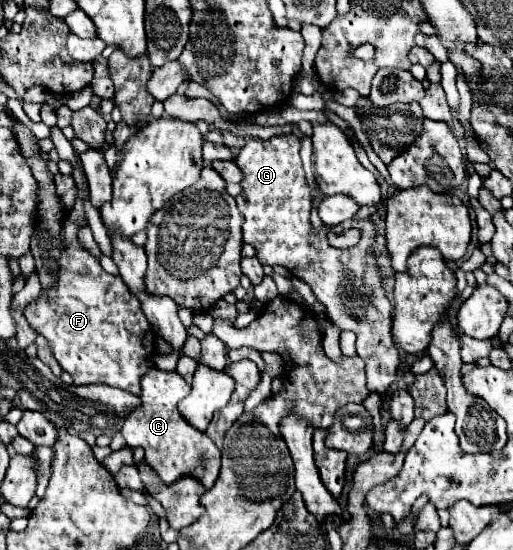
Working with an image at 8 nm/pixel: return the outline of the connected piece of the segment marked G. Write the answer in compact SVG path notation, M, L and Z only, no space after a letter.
M282 134L274 136L266 142L246 138L246 144L242 150L234 156L236 166L244 174L242 184L242 194L236 196L238 210L244 214L244 242L252 244L258 252L258 260L262 264L280 264L292 272L292 276L304 280L310 284L318 300L326 306L326 316L332 324L336 324L340 330L352 330L358 336L358 356L366 362L366 386L370 392L380 394L380 406L384 406L388 390L394 380L400 378L400 356L392 340L392 304L386 298L382 290L382 274L376 266L376 258L372 254L372 244L374 244L374 222L372 220L348 220L344 224L334 226L336 234L342 234L344 230L358 228L362 232L362 238L356 246L352 248L332 248L326 238L326 228L316 230L310 224L310 192L308 192L308 182L304 178L304 168L300 162L300 140L294 134Z

